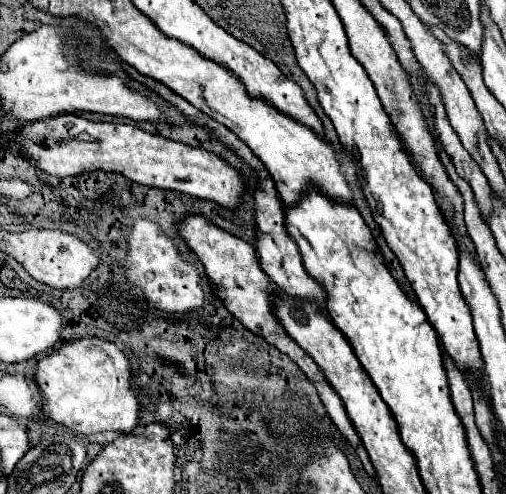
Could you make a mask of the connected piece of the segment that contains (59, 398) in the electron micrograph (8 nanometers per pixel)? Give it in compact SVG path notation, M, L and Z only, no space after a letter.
M87 337L65 343L59 351L43 357L35 373L43 391L43 413L53 421L83 433L99 431L133 433L139 423L141 401L133 383L133 369L127 355L111 341Z

